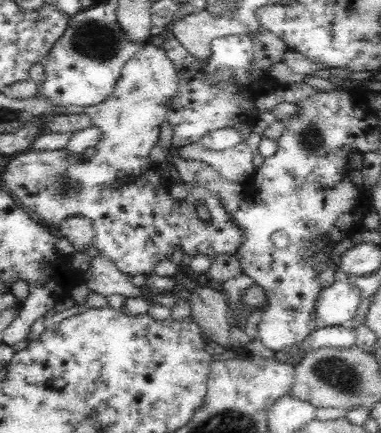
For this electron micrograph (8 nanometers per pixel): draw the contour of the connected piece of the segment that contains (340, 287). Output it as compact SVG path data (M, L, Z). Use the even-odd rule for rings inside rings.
M332 281L320 291L315 304L318 326L342 326L352 322L362 302L360 287L350 282Z

